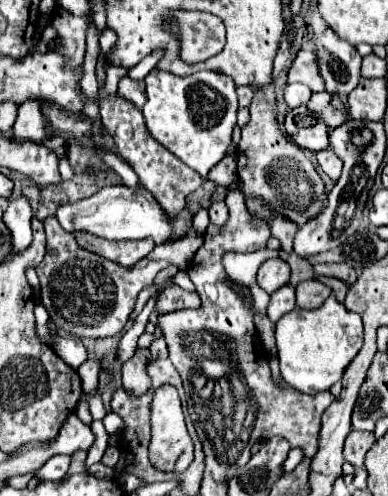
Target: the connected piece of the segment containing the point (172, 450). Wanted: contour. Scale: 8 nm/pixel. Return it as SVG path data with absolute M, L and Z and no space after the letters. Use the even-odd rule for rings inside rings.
M166 385L166 387L154 389L154 397L150 403L150 429L152 429L152 437L150 437L150 445L148 445L150 463L162 473L186 471L194 459L194 453L192 453L192 439L184 425L184 415L182 415L180 397L178 397L176 387ZM178 459L184 459L182 465L178 463Z

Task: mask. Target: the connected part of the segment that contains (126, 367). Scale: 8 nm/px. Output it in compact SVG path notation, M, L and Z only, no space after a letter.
M136 349L136 355L122 365L122 385L128 393L142 395L150 387L150 379L146 375L146 363L150 361L148 349Z

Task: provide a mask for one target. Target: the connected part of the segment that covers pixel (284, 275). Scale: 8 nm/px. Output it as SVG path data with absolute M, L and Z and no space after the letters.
M268 259L262 263L256 279L258 279L258 285L270 295L278 287L284 287L286 283L290 283L290 267L282 259Z

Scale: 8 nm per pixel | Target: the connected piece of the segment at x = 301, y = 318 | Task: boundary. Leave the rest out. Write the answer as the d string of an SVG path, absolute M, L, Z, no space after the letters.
M334 295L326 299L320 309L304 310L295 308L276 323L276 349L280 361L280 373L284 381L308 395L330 389L342 379L344 369L356 357L362 347L362 319L348 311Z

